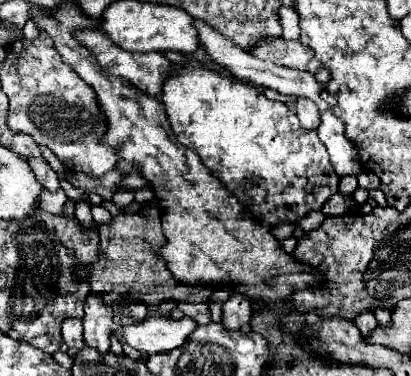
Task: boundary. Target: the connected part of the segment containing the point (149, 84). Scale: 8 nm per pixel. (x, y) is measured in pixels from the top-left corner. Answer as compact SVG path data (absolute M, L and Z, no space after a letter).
M88 30L88 32L76 32L78 42L82 42L98 60L98 64L112 76L122 76L124 80L132 82L136 88L140 88L142 92L150 94L150 96L162 96L162 86L164 80L168 80L168 76L172 76L174 72L174 62L170 62L166 56L162 56L160 52L150 52L150 54L134 54L134 52L124 52L122 48L116 48L116 44L112 44L112 40L108 40L108 36L104 36L98 30Z

